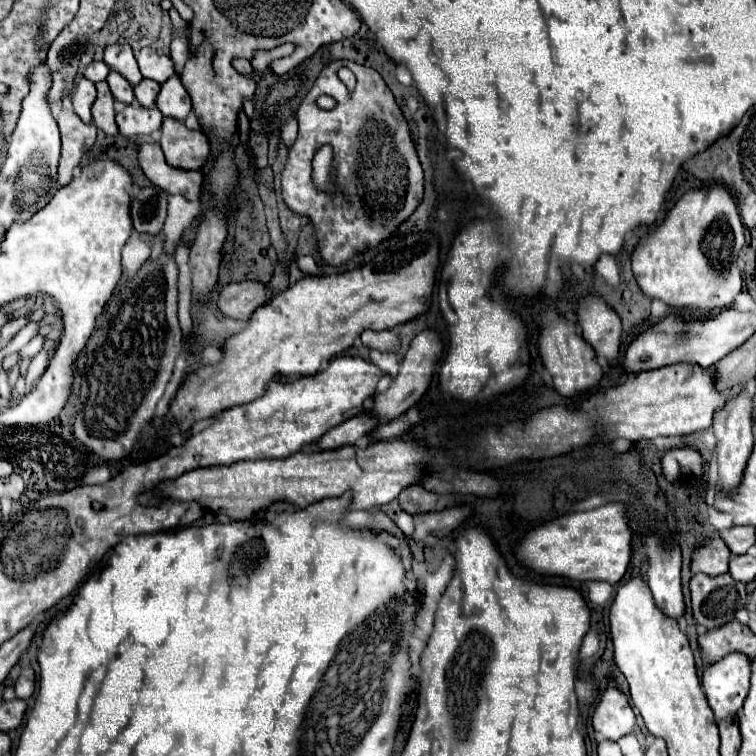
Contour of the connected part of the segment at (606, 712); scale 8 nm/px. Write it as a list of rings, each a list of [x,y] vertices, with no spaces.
[[[613,684],[601,694],[599,704],[593,712],[593,728],[607,740],[619,740],[625,734],[631,734],[635,728],[635,714],[627,696]]]

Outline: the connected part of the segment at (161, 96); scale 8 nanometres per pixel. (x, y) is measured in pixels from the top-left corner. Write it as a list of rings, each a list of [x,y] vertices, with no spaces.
[[[173,74],[163,86],[161,92],[157,94],[157,108],[161,110],[163,116],[175,118],[175,120],[185,120],[185,116],[191,112],[191,98],[187,90],[183,88],[181,80],[177,74]]]

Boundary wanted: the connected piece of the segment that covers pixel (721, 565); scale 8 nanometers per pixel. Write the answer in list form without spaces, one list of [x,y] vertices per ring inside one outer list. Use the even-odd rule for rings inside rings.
[[[705,538],[699,542],[697,550],[691,554],[691,572],[703,572],[707,576],[717,576],[727,572],[729,548],[721,538]]]

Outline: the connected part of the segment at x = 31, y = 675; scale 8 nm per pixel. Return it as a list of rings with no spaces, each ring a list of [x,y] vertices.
[[[27,666],[21,670],[17,682],[15,682],[15,696],[17,698],[29,698],[35,692],[35,672]]]

